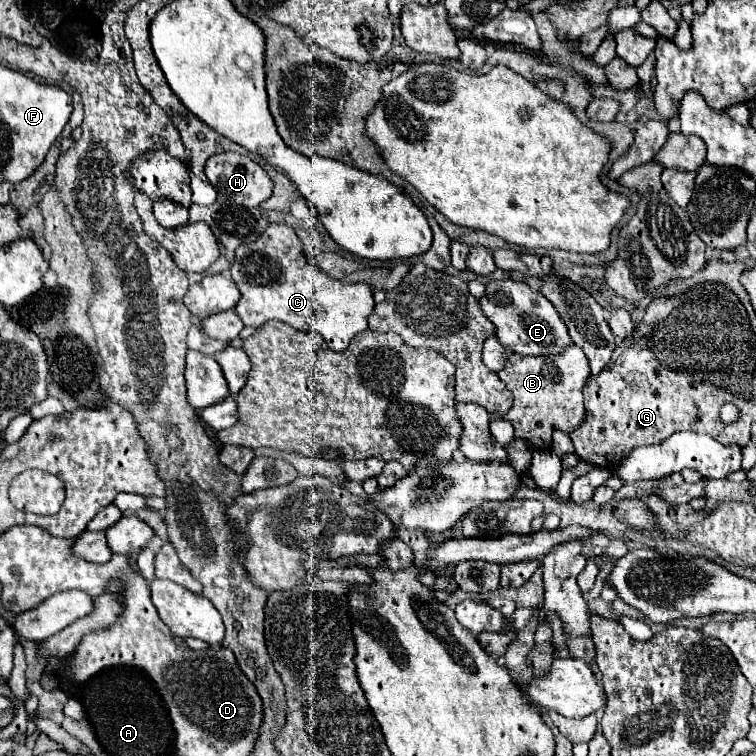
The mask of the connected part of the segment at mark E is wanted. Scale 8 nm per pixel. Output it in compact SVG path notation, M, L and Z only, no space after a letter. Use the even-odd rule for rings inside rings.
M502 279L502 281L490 281L486 285L486 293L480 299L480 307L484 315L496 325L496 337L498 341L512 349L518 355L556 355L560 353L568 343L570 335L560 319L554 305L540 295L538 291L530 289L526 283Z

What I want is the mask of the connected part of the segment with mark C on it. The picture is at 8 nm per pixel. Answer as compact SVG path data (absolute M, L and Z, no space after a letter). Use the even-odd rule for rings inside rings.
M272 223L254 243L240 245L236 249L236 259L230 267L230 271L232 271L234 283L238 285L238 289L242 293L242 297L236 305L236 313L240 315L244 325L260 327L270 319L280 319L280 321L292 325L294 329L318 331L326 339L326 343L332 351L344 351L356 333L368 329L368 317L374 309L374 295L372 295L370 285L366 285L366 283L348 285L338 279L328 277L324 271L320 271L310 261L308 251L306 251L302 239L296 235L296 231L284 223Z

